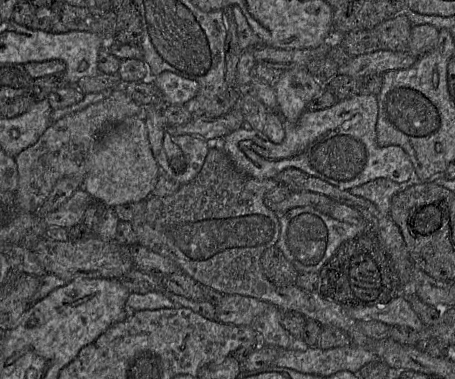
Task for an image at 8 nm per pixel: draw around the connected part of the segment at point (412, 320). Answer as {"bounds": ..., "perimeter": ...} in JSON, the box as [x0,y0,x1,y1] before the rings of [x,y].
{"bounds":[345,294,433,340],"perimeter":[[[404,294],[398,295],[387,304],[345,308],[347,314],[356,321],[380,321],[389,326],[409,327],[420,333],[421,340],[433,337],[430,328],[423,324]]]}

